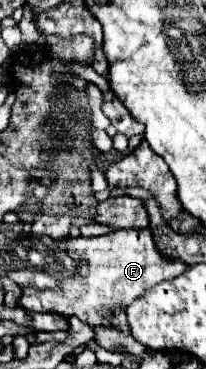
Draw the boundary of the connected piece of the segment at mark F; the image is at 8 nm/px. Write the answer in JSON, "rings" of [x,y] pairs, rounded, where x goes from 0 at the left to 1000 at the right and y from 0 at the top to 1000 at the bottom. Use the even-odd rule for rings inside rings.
{"rings":[[[553,621],[485,642],[369,642],[320,648],[320,680],[359,707],[417,696],[437,707],[437,740],[417,756],[359,745],[301,762],[262,783],[107,778],[97,827],[146,843],[272,843],[311,854],[369,854],[427,881],[524,881],[544,843],[573,832],[621,832],[699,789],[767,772],[786,756],[864,751],[903,734],[913,713],[883,702],[835,702],[777,686],[728,621]]]}

